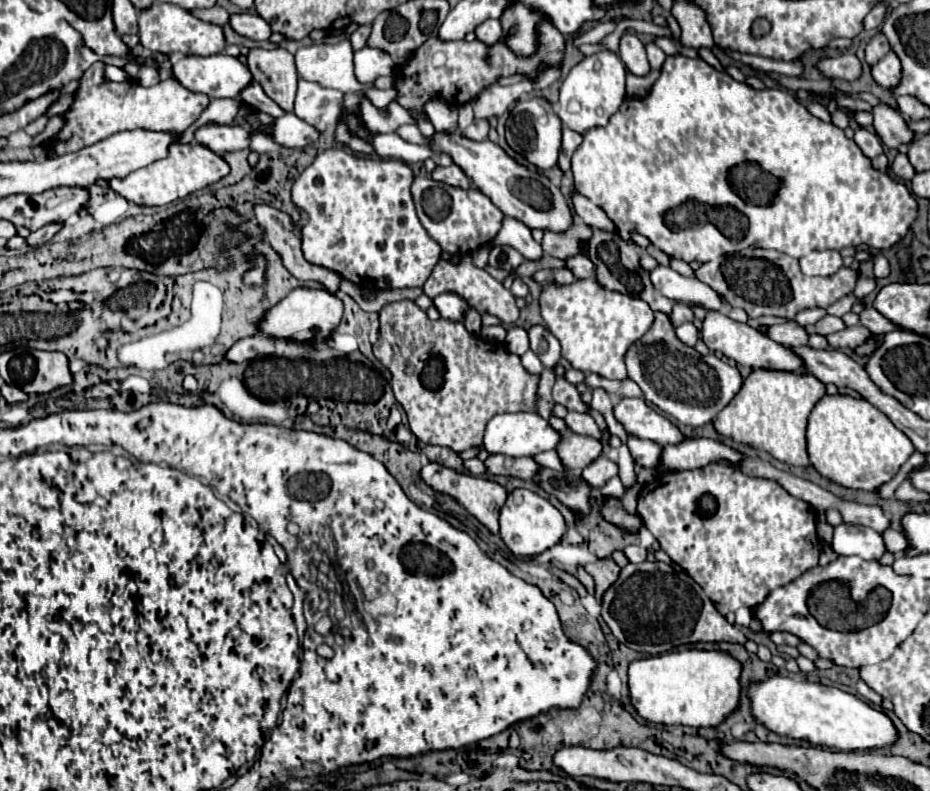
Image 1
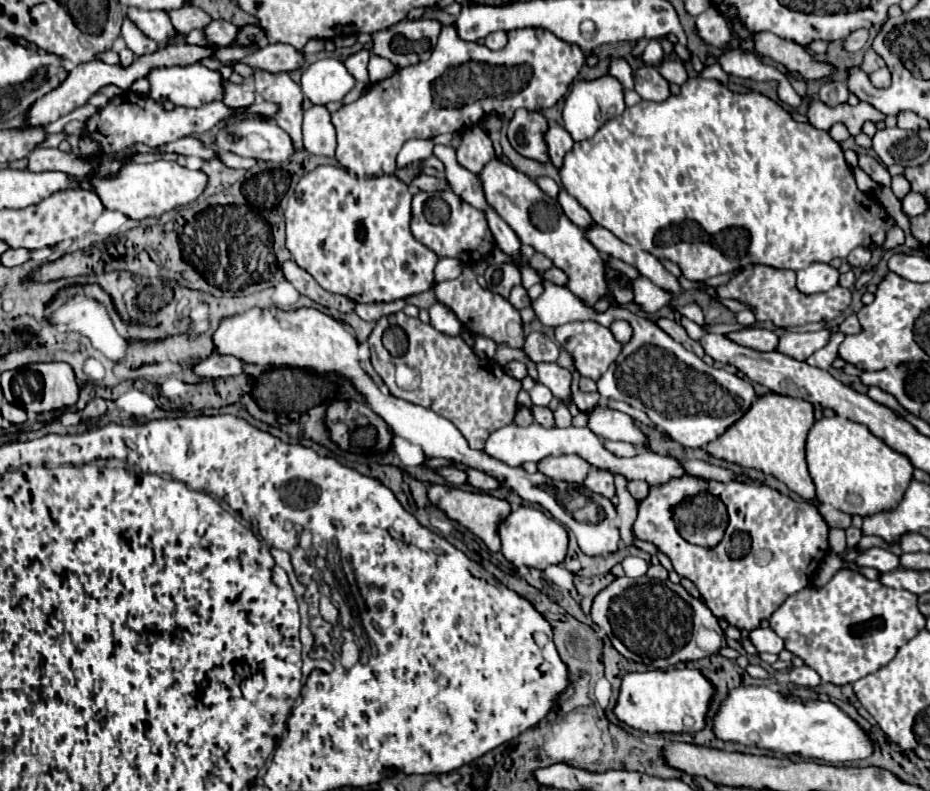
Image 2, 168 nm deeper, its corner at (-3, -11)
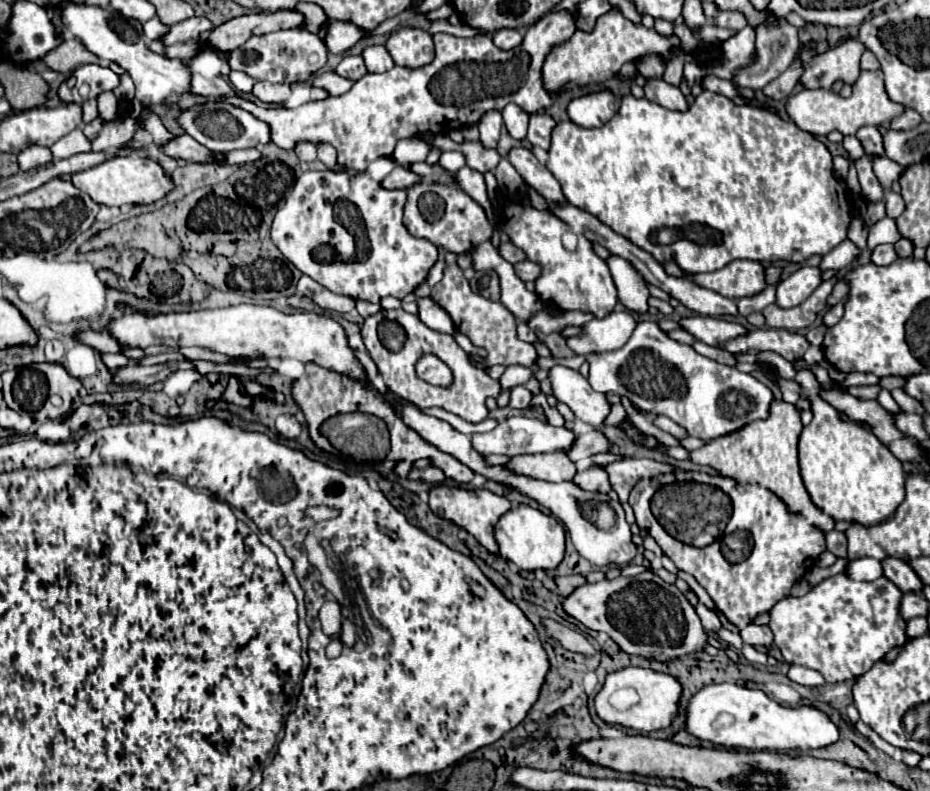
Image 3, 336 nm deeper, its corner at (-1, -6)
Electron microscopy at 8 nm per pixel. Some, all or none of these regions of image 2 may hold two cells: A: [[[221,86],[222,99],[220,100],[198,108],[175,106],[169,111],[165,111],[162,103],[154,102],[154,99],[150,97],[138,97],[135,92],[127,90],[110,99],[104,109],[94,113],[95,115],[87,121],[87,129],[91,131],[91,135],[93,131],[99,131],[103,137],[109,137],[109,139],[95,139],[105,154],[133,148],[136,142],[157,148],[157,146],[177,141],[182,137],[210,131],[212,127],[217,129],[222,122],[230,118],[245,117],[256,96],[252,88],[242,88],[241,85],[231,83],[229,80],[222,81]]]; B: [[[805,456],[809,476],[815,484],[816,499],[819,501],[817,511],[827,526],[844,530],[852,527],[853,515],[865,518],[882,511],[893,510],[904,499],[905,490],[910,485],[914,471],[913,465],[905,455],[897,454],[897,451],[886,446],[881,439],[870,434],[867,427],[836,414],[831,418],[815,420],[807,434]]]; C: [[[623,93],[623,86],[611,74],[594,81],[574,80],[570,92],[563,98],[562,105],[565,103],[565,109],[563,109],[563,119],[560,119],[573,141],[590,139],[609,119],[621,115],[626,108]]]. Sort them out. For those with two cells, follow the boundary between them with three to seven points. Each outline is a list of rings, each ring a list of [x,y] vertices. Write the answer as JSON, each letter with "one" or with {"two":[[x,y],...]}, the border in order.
{"A":{"two":[[220,100],[231,107],[244,106],[247,108]]},"B":{"two":[[819,504],[826,503],[836,510],[842,510],[851,516]]},"C":"one"}

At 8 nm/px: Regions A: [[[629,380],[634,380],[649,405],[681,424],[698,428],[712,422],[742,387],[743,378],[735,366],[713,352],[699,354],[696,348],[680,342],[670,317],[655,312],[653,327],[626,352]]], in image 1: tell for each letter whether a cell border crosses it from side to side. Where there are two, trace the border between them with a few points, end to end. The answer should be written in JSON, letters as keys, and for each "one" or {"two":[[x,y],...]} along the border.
{"A":"one"}

